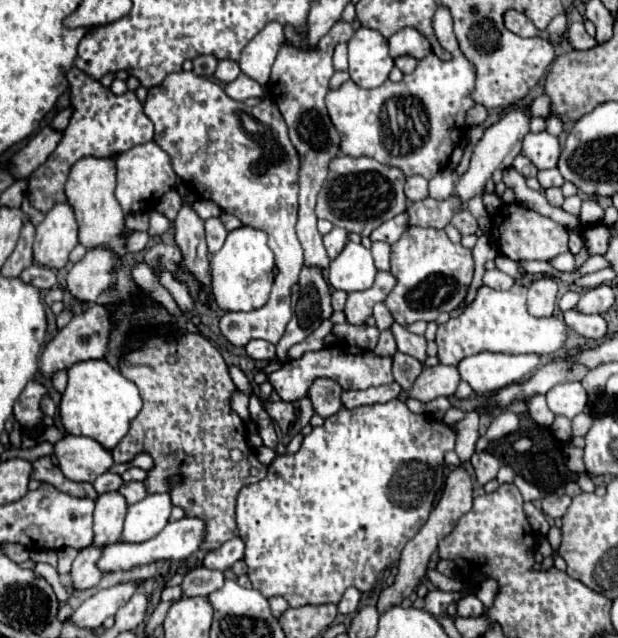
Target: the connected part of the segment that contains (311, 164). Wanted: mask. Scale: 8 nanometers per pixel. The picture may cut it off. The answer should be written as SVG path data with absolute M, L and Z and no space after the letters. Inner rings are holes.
M339 20L317 44L317 50L313 52L301 52L289 44L283 44L277 60L271 70L269 80L269 92L271 100L281 110L287 128L289 138L293 146L297 148L301 156L301 172L299 172L299 220L297 220L297 236L305 250L305 266L307 268L329 268L329 256L325 252L321 234L317 232L317 216L313 212L317 194L327 180L329 160L333 160L339 154L339 134L333 128L327 108L325 108L325 94L329 90L329 80L333 76L333 50L339 42L349 42L353 36L353 26L349 22Z

